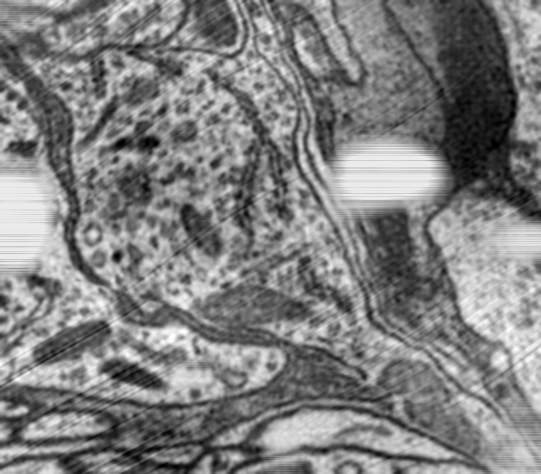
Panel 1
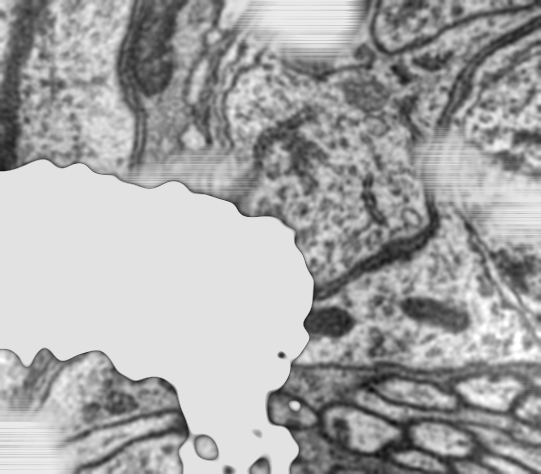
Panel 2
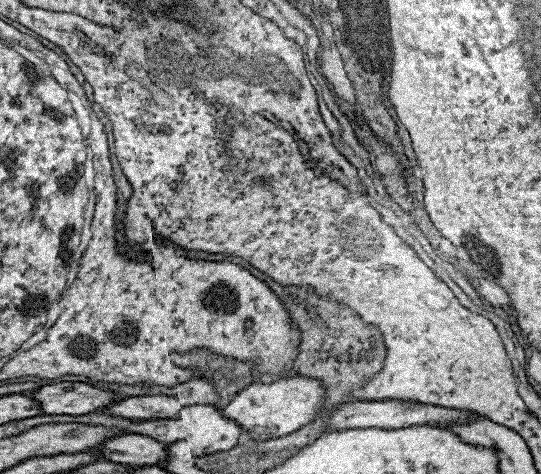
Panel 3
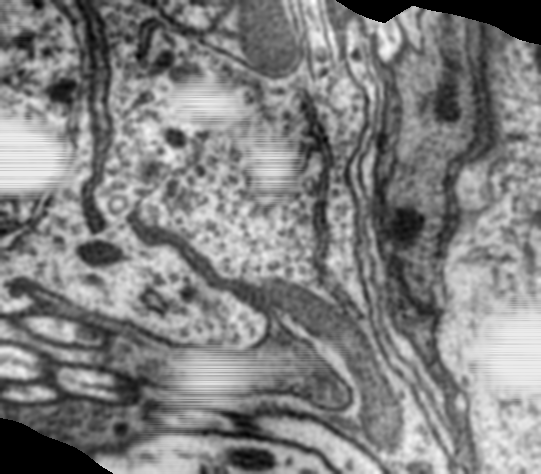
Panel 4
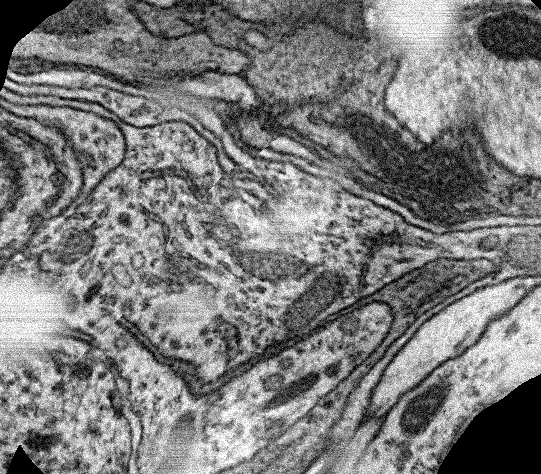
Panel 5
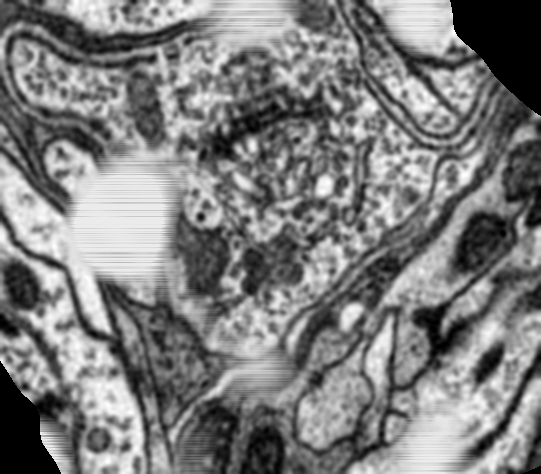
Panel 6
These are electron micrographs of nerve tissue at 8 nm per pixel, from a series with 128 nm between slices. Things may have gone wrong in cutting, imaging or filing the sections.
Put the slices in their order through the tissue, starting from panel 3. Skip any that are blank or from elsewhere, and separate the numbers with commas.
3, 2, 4, 1, 5, 6

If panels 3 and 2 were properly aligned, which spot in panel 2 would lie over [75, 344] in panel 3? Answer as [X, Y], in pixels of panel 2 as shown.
[471, 316]

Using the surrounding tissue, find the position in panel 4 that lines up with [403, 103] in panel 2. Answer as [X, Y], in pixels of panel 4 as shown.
[160, 69]

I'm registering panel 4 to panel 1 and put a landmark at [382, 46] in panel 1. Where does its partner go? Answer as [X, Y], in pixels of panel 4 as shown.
[458, 82]

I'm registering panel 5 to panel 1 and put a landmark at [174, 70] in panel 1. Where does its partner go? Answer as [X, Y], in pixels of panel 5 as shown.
[102, 199]

